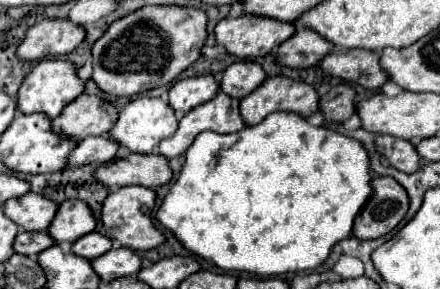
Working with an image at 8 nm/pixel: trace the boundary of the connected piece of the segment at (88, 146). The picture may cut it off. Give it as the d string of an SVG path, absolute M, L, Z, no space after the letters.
M89 136L75 146L71 156L67 158L67 166L69 168L83 164L99 166L109 160L115 160L119 154L121 154L119 144L113 144L113 140L109 140L107 136Z

